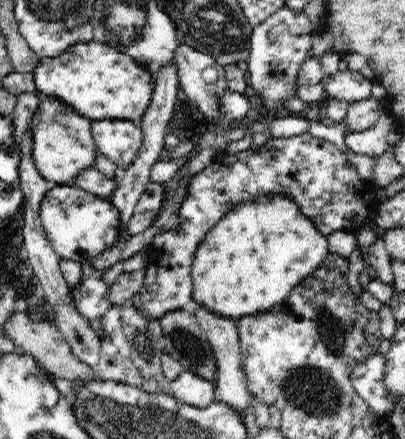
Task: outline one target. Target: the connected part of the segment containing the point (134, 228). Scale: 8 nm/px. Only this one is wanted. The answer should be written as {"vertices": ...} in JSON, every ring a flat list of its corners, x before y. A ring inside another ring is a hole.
{"vertices":[[148,182,128,223,127,234,129,237,138,235,153,225,161,211,160,201,162,201,162,184]]}

